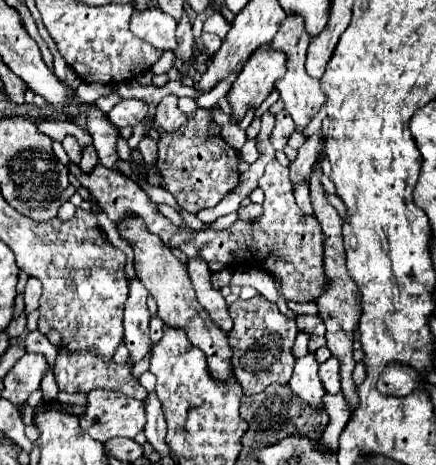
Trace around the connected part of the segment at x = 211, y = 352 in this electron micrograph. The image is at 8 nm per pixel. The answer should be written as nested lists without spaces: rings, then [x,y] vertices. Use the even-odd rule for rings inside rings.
[[[136,216],[126,218],[124,222],[118,224],[118,232],[120,236],[130,242],[132,250],[134,250],[134,270],[140,276],[142,284],[146,286],[146,290],[156,298],[158,302],[158,316],[164,320],[166,326],[170,328],[182,328],[190,340],[192,346],[198,346],[206,358],[208,358],[208,370],[210,376],[214,380],[226,382],[232,376],[232,348],[228,346],[228,338],[226,332],[222,332],[208,316],[208,312],[204,314],[204,308],[198,304],[196,294],[192,290],[190,284],[190,276],[186,266],[170,252],[168,246],[164,246],[160,242],[160,238],[156,238],[156,234],[150,234],[144,226],[144,222]]]

